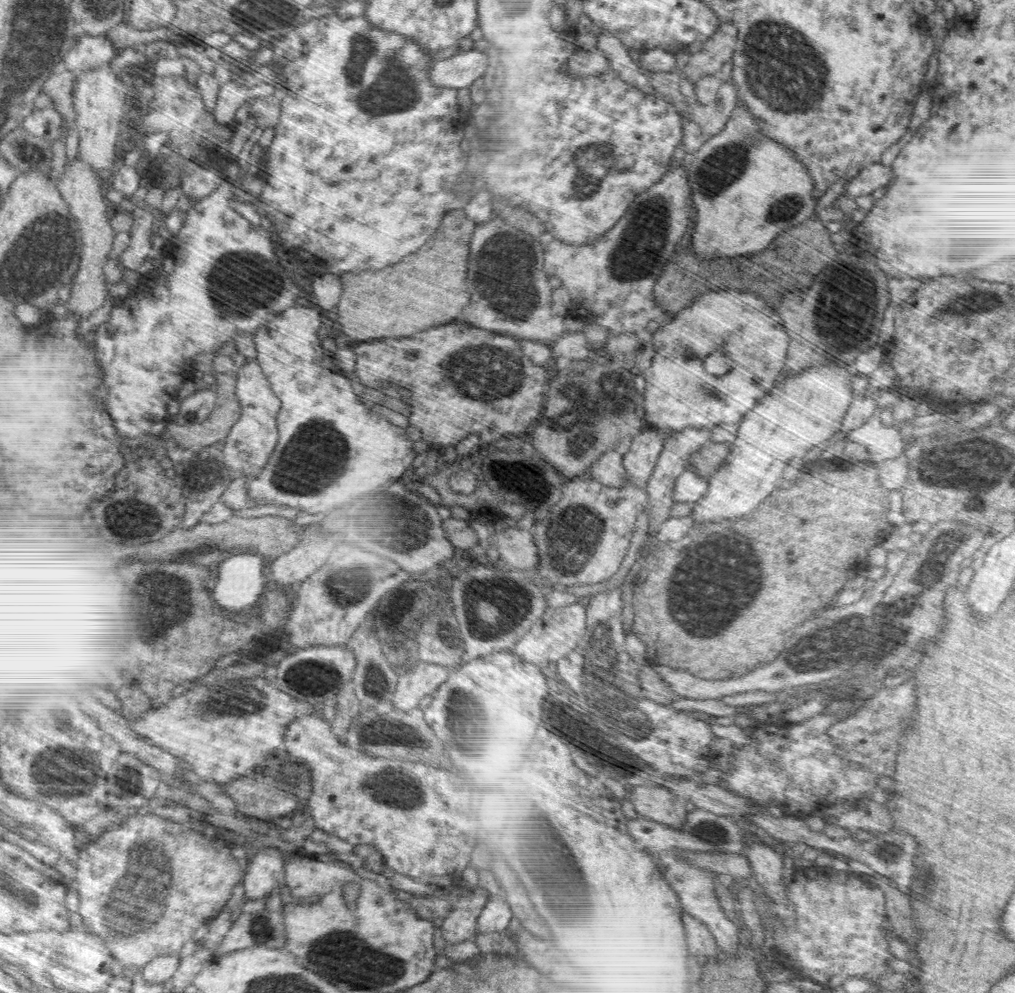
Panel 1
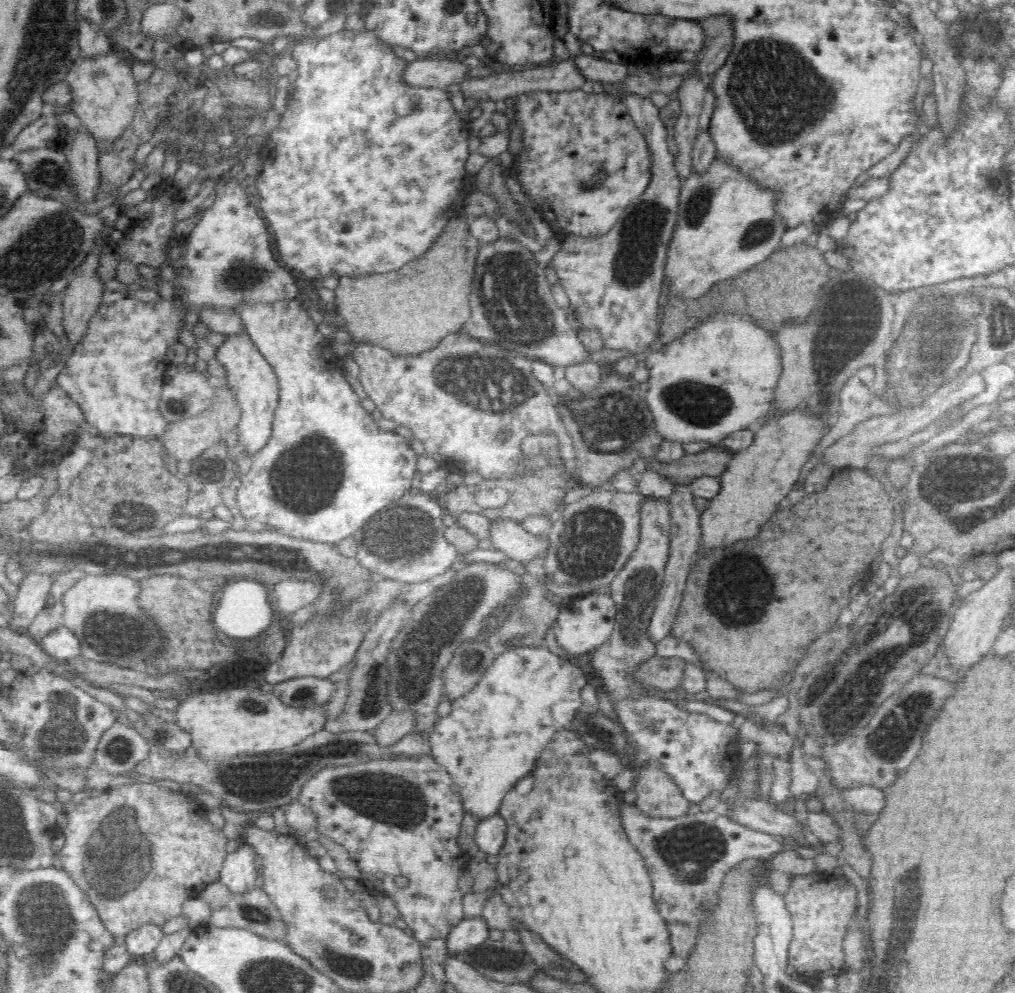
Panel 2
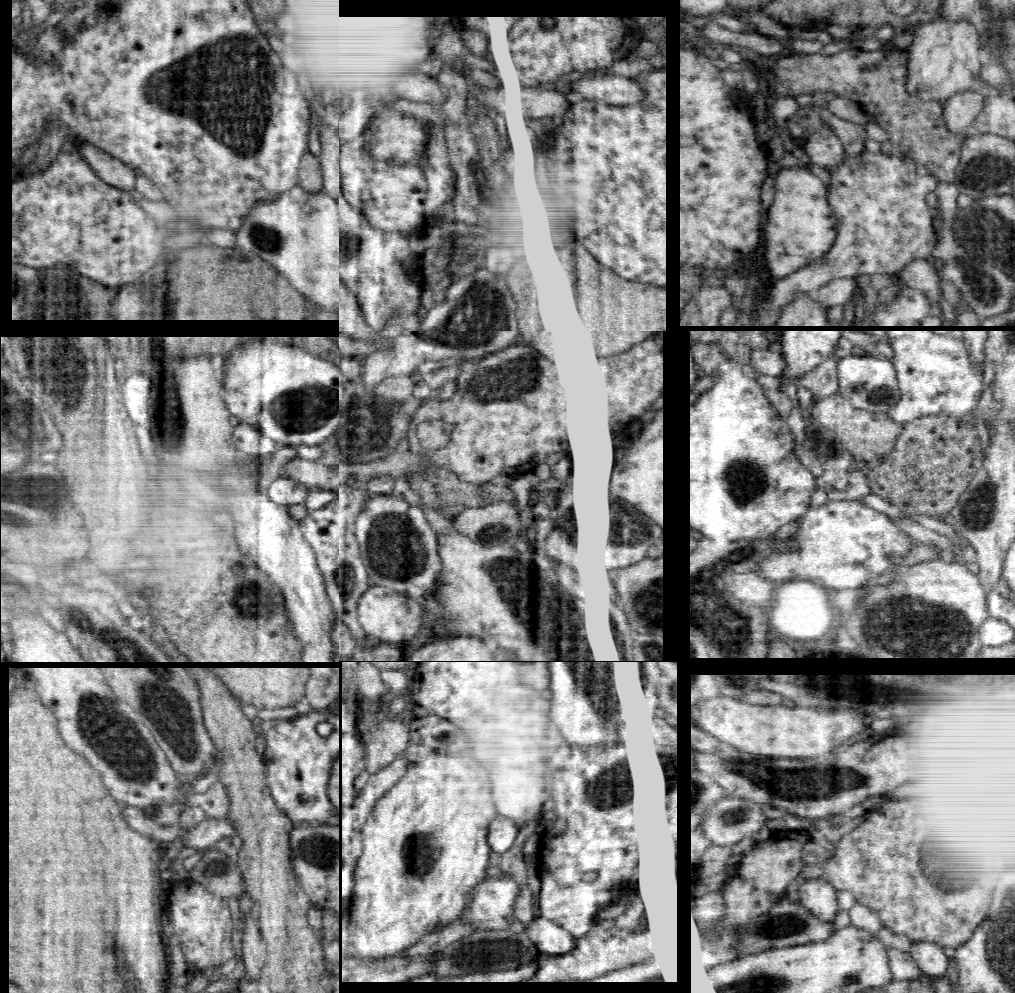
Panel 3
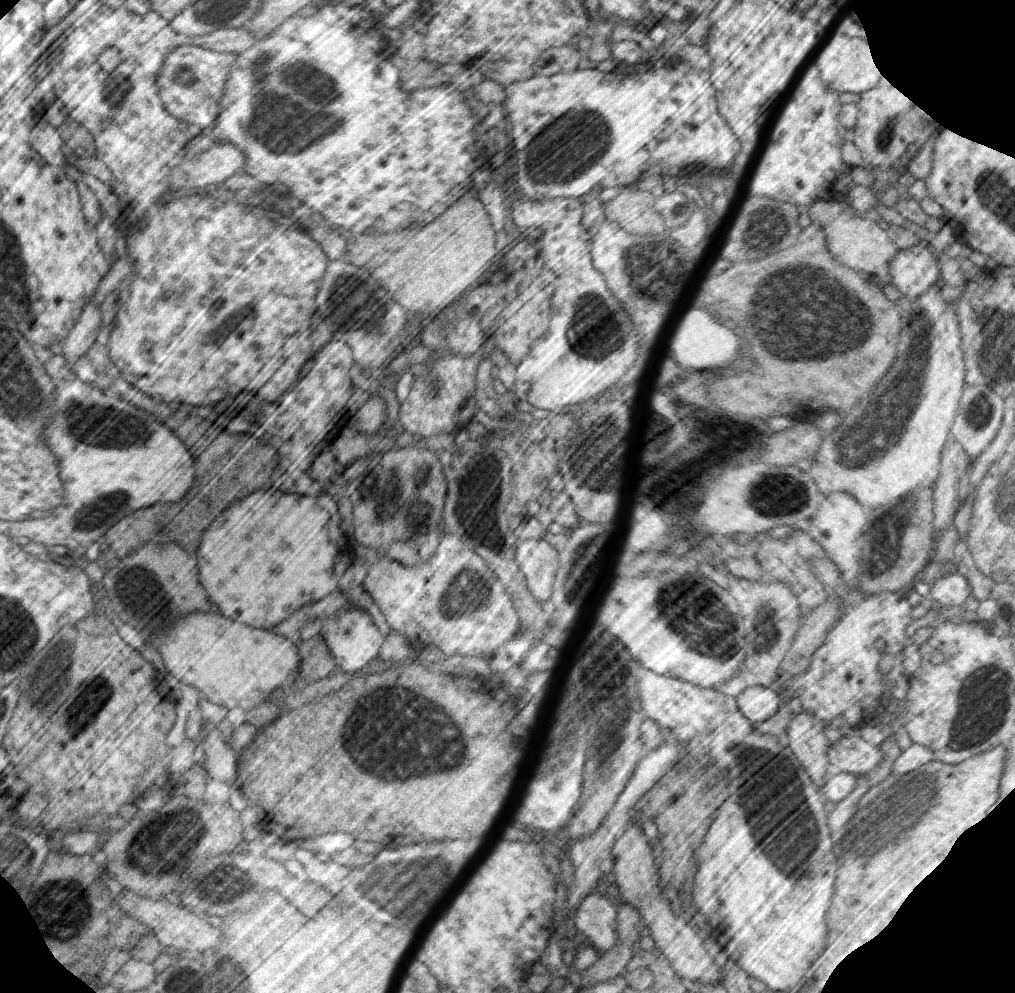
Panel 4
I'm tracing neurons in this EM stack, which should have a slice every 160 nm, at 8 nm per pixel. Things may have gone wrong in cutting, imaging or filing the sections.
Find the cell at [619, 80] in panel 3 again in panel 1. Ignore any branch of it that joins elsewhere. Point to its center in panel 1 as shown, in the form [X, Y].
[458, 72]

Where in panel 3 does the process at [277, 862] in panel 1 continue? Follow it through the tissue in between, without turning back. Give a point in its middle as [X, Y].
[819, 898]

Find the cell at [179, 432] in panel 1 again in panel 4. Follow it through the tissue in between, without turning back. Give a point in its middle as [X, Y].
[634, 208]

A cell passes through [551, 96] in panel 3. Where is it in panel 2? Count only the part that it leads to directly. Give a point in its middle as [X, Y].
[562, 77]

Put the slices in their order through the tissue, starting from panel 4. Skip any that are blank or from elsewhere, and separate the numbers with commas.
4, 1, 2, 3

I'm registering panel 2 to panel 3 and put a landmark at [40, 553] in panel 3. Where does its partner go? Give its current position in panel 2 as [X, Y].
[957, 544]

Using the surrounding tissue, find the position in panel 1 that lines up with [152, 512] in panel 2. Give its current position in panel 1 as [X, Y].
[155, 510]

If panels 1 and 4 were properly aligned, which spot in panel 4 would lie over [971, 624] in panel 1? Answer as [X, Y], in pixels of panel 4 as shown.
[294, 962]

